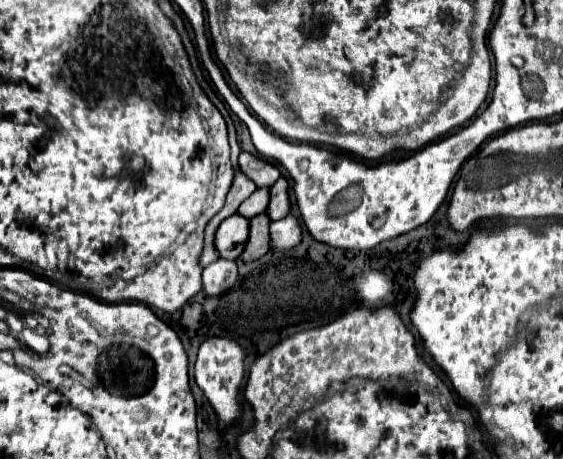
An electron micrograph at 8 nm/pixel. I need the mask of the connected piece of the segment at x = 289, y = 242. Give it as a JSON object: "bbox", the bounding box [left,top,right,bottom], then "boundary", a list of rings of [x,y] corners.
{"bbox":[271,213,303,249],"boundary":[[[289,213],[287,217],[271,223],[271,245],[275,249],[291,249],[299,245],[301,239],[303,239],[303,227],[299,217]]]}

